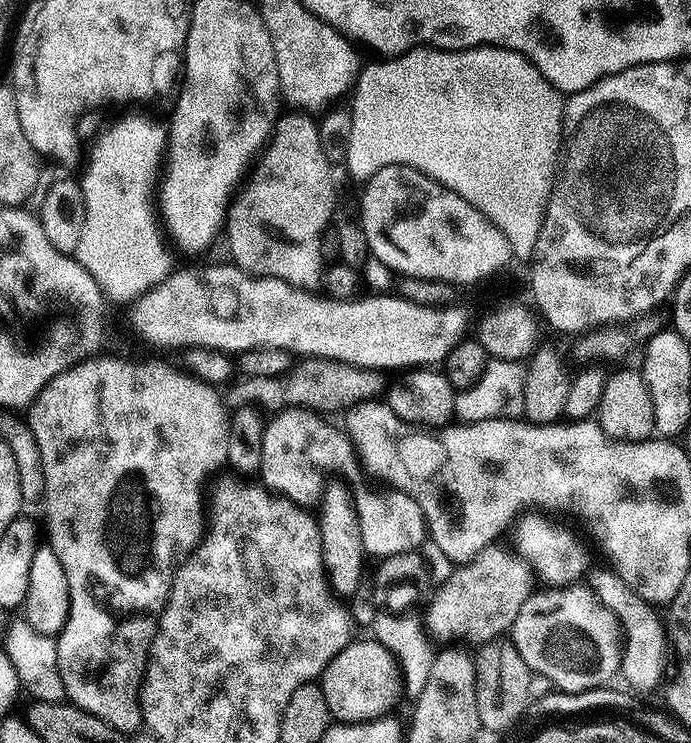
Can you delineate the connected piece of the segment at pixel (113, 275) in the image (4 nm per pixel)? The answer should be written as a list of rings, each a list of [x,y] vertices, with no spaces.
[[[128,116],[125,120],[110,125],[97,138],[96,145],[92,148],[92,157],[88,160],[88,169],[84,172],[84,180],[82,179],[84,225],[82,238],[78,238],[74,259],[83,266],[86,274],[90,274],[90,278],[94,278],[94,282],[98,282],[101,293],[109,301],[134,301],[143,292],[148,292],[154,285],[160,284],[168,277],[168,273],[173,271],[174,263],[172,264],[172,256],[168,253],[169,245],[162,237],[157,217],[154,215],[154,183],[161,171],[165,152],[165,125],[155,124],[144,116]]]

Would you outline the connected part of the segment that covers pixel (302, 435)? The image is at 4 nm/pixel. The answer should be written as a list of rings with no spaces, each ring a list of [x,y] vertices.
[[[284,408],[271,419],[264,425],[262,462],[258,473],[259,483],[269,492],[285,496],[287,500],[293,500],[301,506],[315,505],[329,479],[328,471],[337,468],[344,475],[352,476],[352,498],[356,501],[356,510],[360,514],[362,542],[369,557],[383,558],[390,554],[413,552],[425,543],[426,525],[418,502],[414,502],[414,498],[410,498],[405,492],[375,492],[368,488],[364,481],[365,473],[347,431],[327,424],[324,421],[327,419],[311,408]]]

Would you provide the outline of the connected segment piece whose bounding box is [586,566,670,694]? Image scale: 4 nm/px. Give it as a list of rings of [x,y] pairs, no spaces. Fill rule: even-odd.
[[[611,567],[595,568],[591,569],[586,584],[604,603],[606,610],[614,613],[617,620],[620,621],[622,633],[620,672],[622,677],[624,676],[625,682],[629,684],[627,687],[636,694],[652,692],[656,687],[659,689],[665,679],[664,663],[670,660],[670,641],[666,635],[666,624],[661,613],[659,616],[656,613],[659,611],[653,605],[647,604],[637,592],[630,590],[630,586],[626,586],[626,582],[622,582],[620,575],[613,572]],[[660,679],[662,679],[661,684]]]

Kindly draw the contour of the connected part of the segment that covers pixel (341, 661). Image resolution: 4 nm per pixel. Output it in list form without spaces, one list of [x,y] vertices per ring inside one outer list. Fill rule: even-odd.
[[[374,638],[353,639],[326,666],[318,683],[326,694],[326,706],[332,711],[333,721],[346,724],[361,724],[389,715],[392,707],[402,697],[402,677],[400,665]]]

